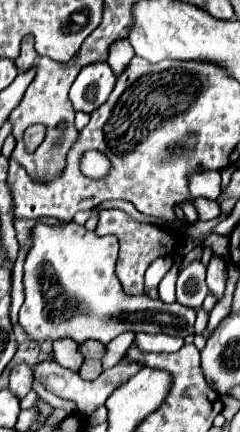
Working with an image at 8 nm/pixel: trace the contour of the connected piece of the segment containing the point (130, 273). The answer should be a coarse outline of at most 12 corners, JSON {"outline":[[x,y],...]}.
{"outline":[[118,208],[100,212],[96,234],[116,234],[116,275],[130,296],[144,272],[174,254],[180,234],[144,226]]}

